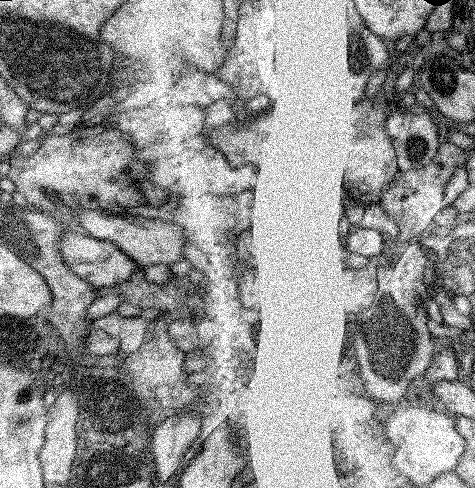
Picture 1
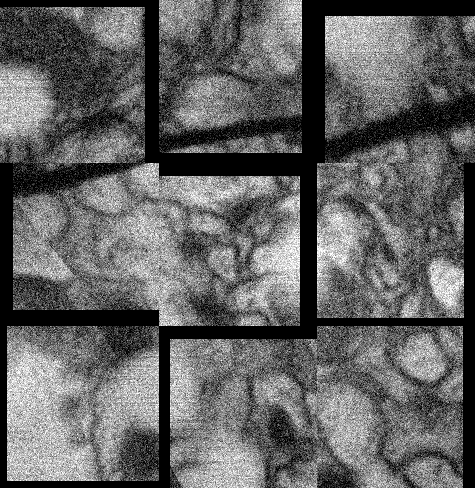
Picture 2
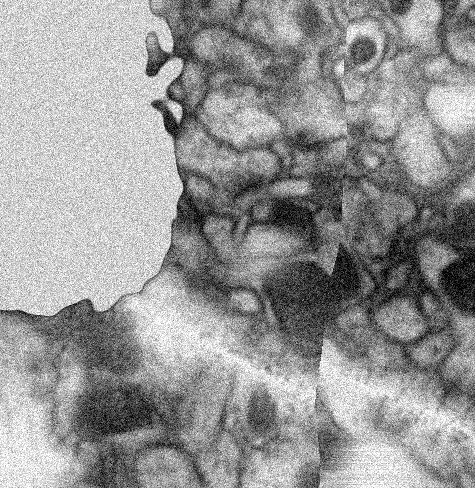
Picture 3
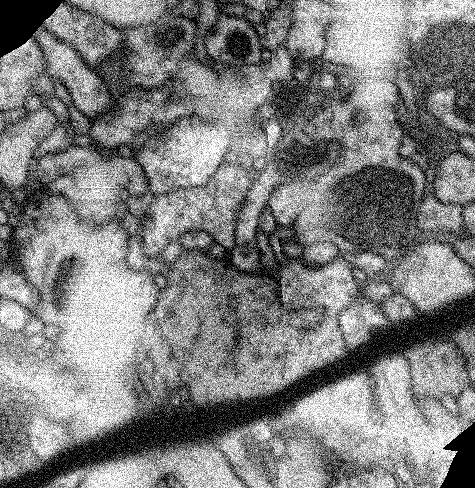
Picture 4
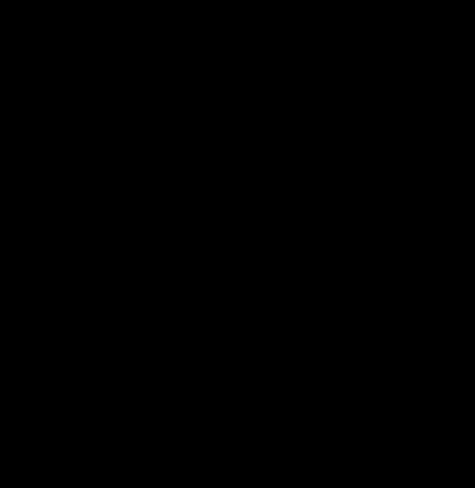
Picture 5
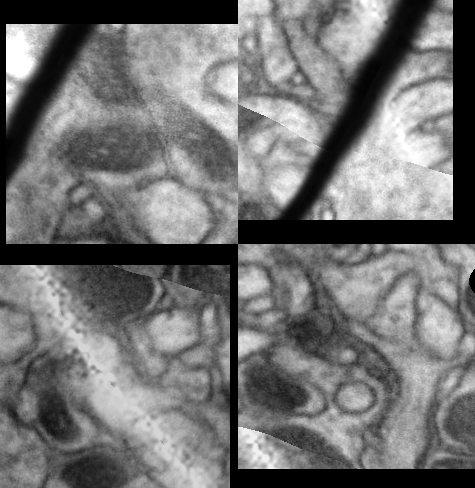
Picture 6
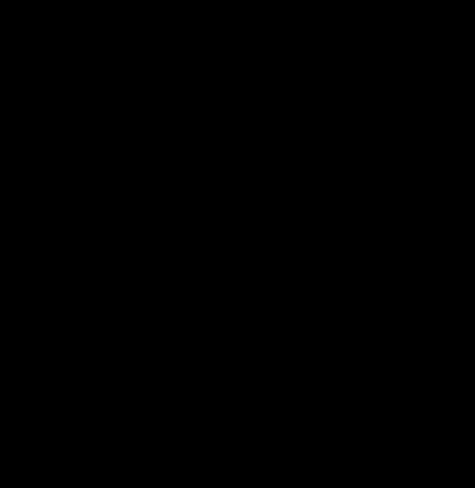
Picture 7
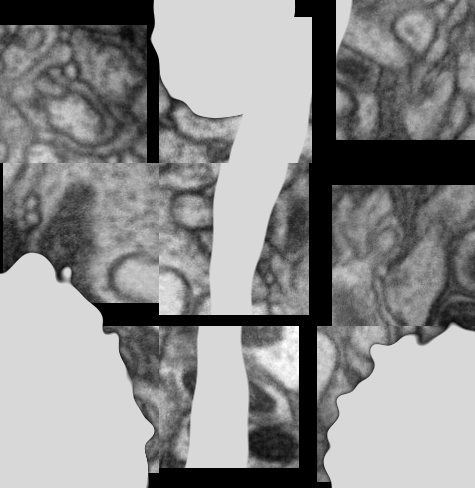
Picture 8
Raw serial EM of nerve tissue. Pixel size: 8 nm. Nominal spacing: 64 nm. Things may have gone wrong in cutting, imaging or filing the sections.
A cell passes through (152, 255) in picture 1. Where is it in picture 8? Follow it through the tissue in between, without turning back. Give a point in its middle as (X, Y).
(42, 162)

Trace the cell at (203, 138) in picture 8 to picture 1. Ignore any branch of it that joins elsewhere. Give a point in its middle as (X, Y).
(210, 168)

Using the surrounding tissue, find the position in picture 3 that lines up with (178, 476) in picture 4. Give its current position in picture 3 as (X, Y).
(0, 386)

